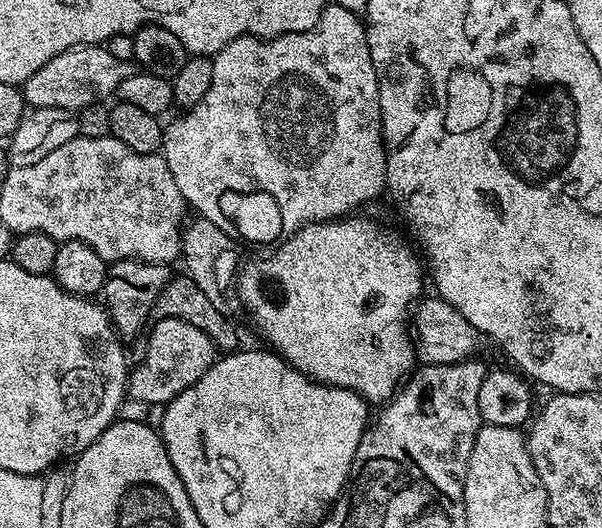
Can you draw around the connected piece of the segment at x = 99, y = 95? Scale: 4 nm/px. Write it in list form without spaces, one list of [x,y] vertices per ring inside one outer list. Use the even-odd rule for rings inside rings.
[[[105,44],[77,45],[48,59],[48,63],[40,67],[40,71],[21,82],[20,88],[22,97],[30,109],[60,107],[67,111],[77,111],[89,105],[109,102],[117,94],[120,83],[124,83],[124,79],[129,79],[138,72],[139,66],[133,60],[116,59],[106,49]]]

